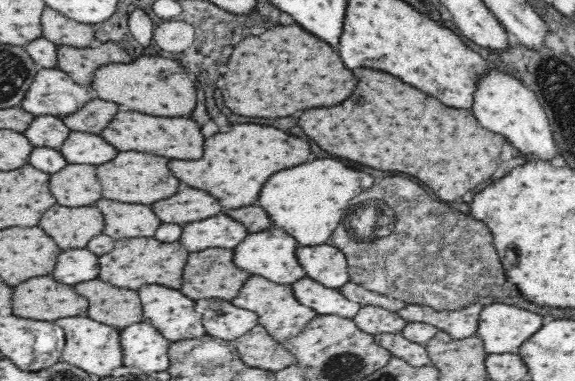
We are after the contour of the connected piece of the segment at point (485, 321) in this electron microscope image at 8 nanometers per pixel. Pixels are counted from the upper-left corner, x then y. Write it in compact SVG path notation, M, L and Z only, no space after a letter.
M485 305L479 317L479 335L487 353L513 353L541 329L541 315L513 305Z

